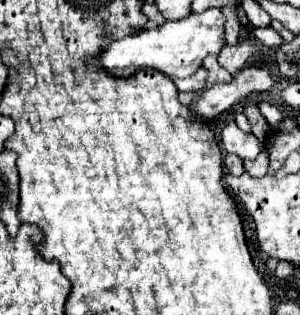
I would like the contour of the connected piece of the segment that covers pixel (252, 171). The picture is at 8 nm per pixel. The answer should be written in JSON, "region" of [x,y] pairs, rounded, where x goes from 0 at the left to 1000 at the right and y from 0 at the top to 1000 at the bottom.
{"region":[[[873,476],[847,508],[813,508],[813,533],[833,559],[853,559],[853,565],[880,559],[893,546],[893,483]]]}

